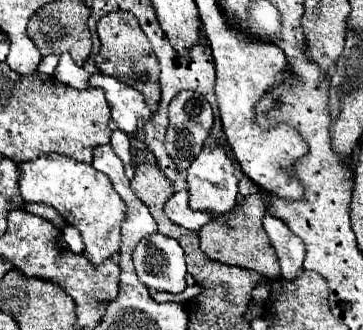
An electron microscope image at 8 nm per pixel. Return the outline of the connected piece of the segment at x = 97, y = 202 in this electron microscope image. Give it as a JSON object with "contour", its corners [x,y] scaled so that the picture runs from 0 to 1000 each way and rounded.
{"contour":[[[129,467],[102,485],[55,497],[55,582],[69,612],[118,612],[168,642],[168,655],[223,703],[234,758],[229,770],[262,806],[311,782],[333,739],[333,679],[350,661],[350,624],[311,576],[306,545],[267,521],[256,503],[207,491],[185,473]]]}

